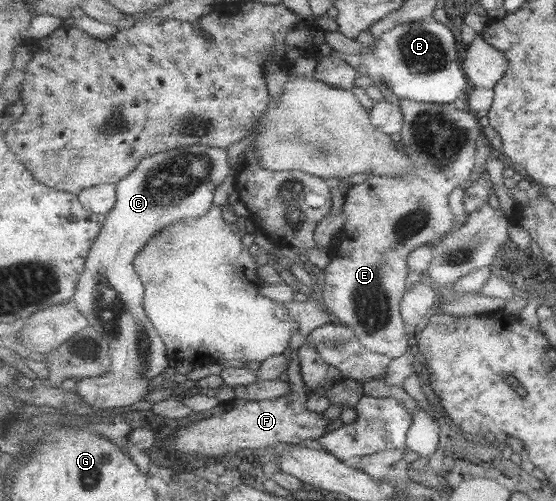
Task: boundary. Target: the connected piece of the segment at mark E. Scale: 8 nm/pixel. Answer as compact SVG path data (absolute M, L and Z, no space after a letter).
M400 100L404 113L404 128L401 131L400 148L410 154L414 160L412 171L402 177L383 177L368 175L356 180L347 192L344 205L347 221L341 229L342 237L351 241L349 253L338 251L338 259L331 258L324 269L326 284L324 287L324 305L336 317L340 325L349 326L356 331L360 342L371 351L388 355L397 359L407 353L409 348L410 327L401 317L401 299L406 294L407 277L410 267L408 259L418 247L441 241L447 233L454 231L458 225L455 215L449 208L449 193L455 187L462 187L467 183L473 169L477 167L477 137L481 133L478 117L469 110L456 109L453 104L434 104Z

